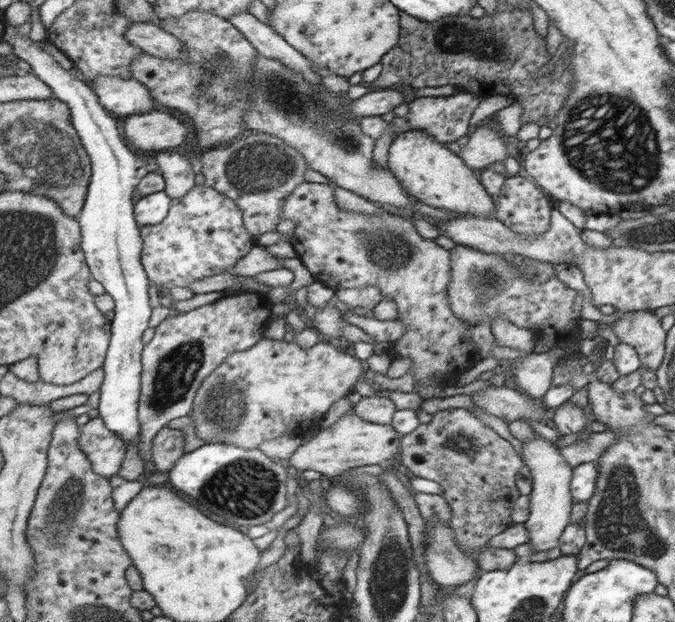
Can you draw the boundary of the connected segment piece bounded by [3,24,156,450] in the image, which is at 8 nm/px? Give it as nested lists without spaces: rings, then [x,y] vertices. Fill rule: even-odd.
[[[6,25],[4,39],[13,48],[13,59],[22,59],[31,67],[43,83],[51,89],[56,99],[69,104],[73,127],[77,129],[82,143],[92,161],[92,178],[88,198],[81,214],[77,216],[82,228],[82,244],[92,269],[93,278],[100,282],[105,291],[114,299],[115,315],[112,324],[112,342],[104,362],[105,380],[100,388],[99,416],[127,444],[137,443],[140,450],[141,423],[139,405],[142,391],[142,354],[144,351],[143,332],[149,328],[149,277],[142,263],[144,247],[141,231],[135,214],[133,193],[143,176],[156,171],[156,162],[151,158],[141,161],[127,146],[123,131],[119,130],[121,120],[111,118],[101,105],[99,95],[89,86],[87,80],[78,79],[61,68],[51,54],[33,44],[28,35],[20,34],[19,26]]]

